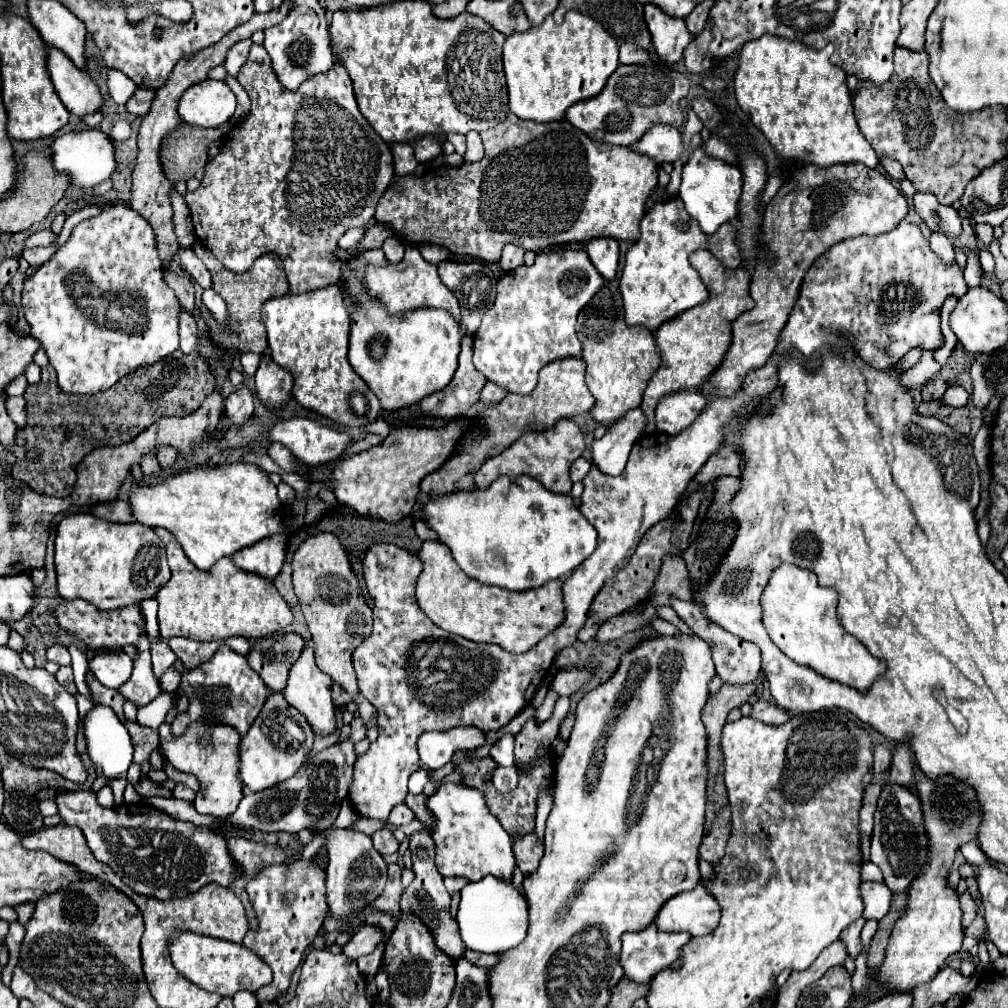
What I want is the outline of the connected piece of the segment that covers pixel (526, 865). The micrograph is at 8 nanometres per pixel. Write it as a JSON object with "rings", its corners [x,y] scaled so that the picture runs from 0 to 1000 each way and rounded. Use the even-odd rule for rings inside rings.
{"rings":[[[524,827],[518,831],[510,833],[510,849],[512,849],[512,857],[514,861],[524,869],[534,861],[534,855],[538,851],[540,839],[538,835],[532,831],[532,827]]]}

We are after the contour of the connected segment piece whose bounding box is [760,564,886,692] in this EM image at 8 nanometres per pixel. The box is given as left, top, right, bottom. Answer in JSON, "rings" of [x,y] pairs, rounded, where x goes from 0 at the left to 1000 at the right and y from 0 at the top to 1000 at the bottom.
{"rings":[[[774,560],[754,593],[756,617],[764,635],[788,657],[802,659],[812,669],[833,675],[851,687],[861,687],[863,681],[877,669],[879,659],[863,651],[861,643],[843,631],[829,611],[829,591],[823,583],[815,583],[804,565],[790,560]]]}

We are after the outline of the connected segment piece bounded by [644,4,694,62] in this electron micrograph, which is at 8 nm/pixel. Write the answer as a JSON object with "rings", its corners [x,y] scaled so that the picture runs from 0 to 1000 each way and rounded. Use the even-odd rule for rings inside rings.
{"rings":[[[641,4],[639,16],[653,56],[661,62],[677,60],[679,48],[688,42],[688,36],[683,32],[679,18],[667,18],[651,4]]]}

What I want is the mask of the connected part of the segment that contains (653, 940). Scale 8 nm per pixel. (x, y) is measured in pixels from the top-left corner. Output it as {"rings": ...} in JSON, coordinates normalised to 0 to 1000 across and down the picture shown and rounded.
{"rings":[[[649,917],[637,925],[619,927],[615,944],[619,968],[631,976],[643,976],[655,960],[665,958],[673,950],[675,940],[683,933],[681,925],[653,925]]]}

